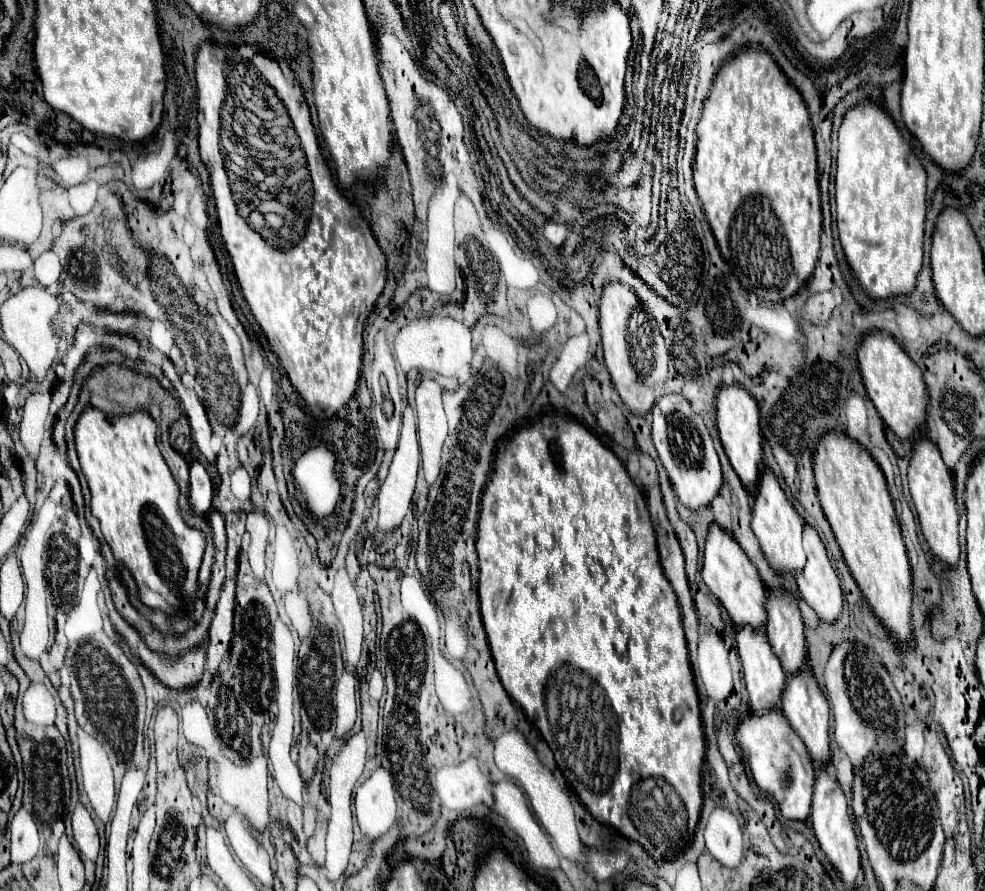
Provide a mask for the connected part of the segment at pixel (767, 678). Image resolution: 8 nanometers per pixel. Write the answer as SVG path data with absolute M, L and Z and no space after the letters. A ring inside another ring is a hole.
M738 626L736 628L736 648L742 660L742 672L744 672L744 682L750 694L750 708L756 714L762 714L766 708L780 708L780 694L786 682L786 674L782 670L782 664L778 656L774 654L764 630L754 630L752 626Z

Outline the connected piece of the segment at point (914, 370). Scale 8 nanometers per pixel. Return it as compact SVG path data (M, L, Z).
M874 330L862 338L858 344L858 364L860 374L866 386L868 398L874 402L880 418L894 430L894 434L904 440L910 438L926 418L926 384L922 380L920 368L910 360L910 356L902 350L896 338L890 332Z

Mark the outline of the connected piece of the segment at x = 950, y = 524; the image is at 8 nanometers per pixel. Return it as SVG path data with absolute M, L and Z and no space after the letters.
M922 438L914 444L914 452L912 452L910 466L908 466L908 484L910 484L910 496L912 496L920 526L922 526L922 534L932 554L954 568L960 556L958 510L956 510L956 498L954 498L954 484L952 484L952 474L940 456L938 446L930 442L928 438Z

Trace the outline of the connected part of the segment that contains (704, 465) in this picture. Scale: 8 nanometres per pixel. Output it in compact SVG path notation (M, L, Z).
M682 396L660 398L652 408L652 438L678 500L694 510L708 506L722 486L722 470L702 416L694 414Z

